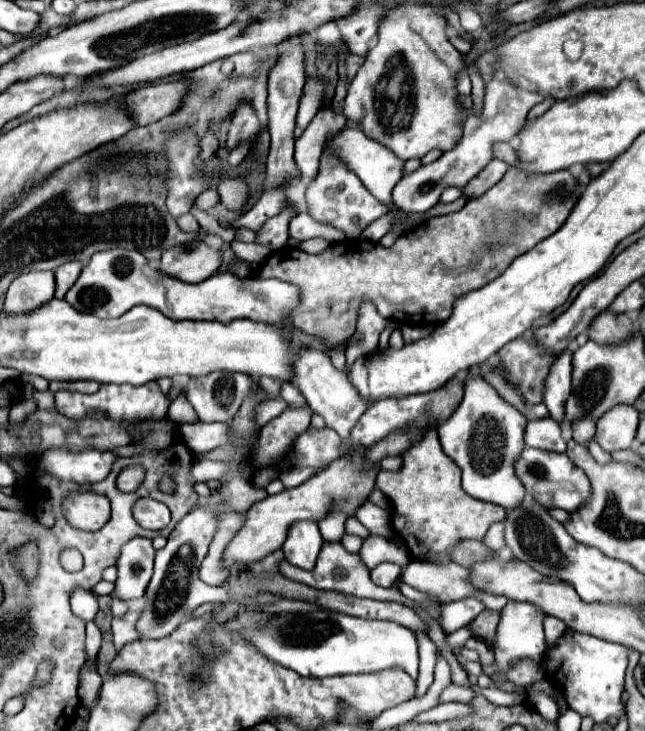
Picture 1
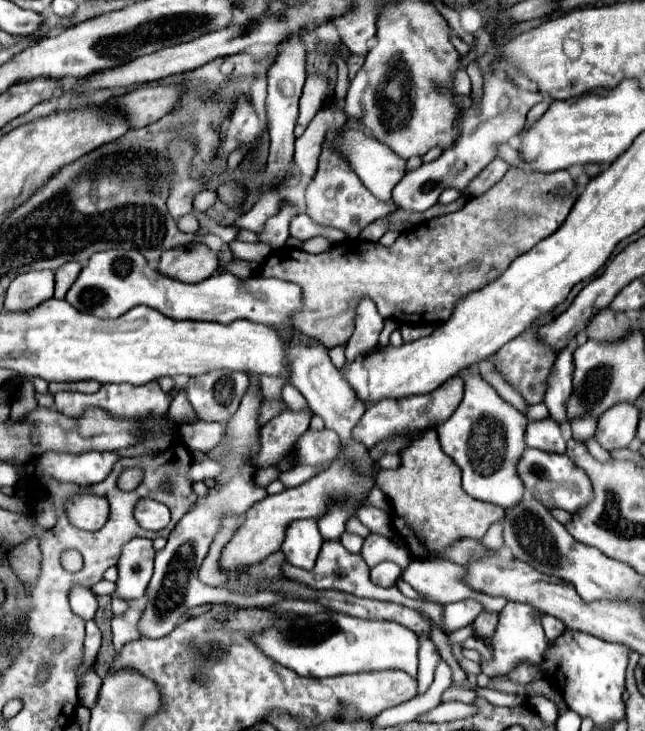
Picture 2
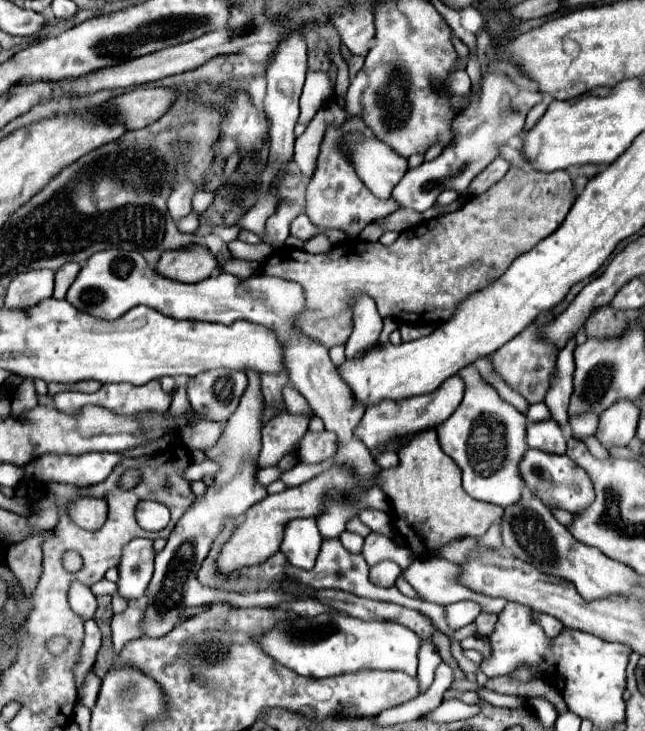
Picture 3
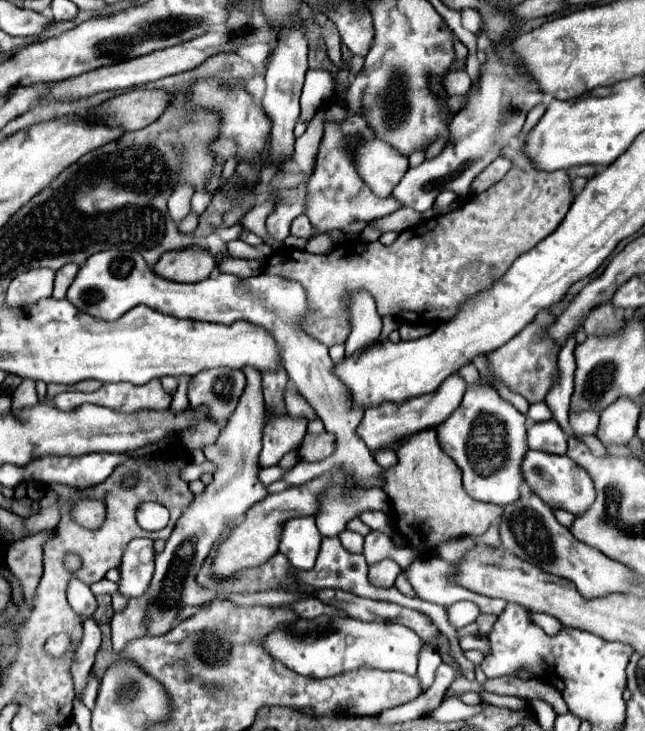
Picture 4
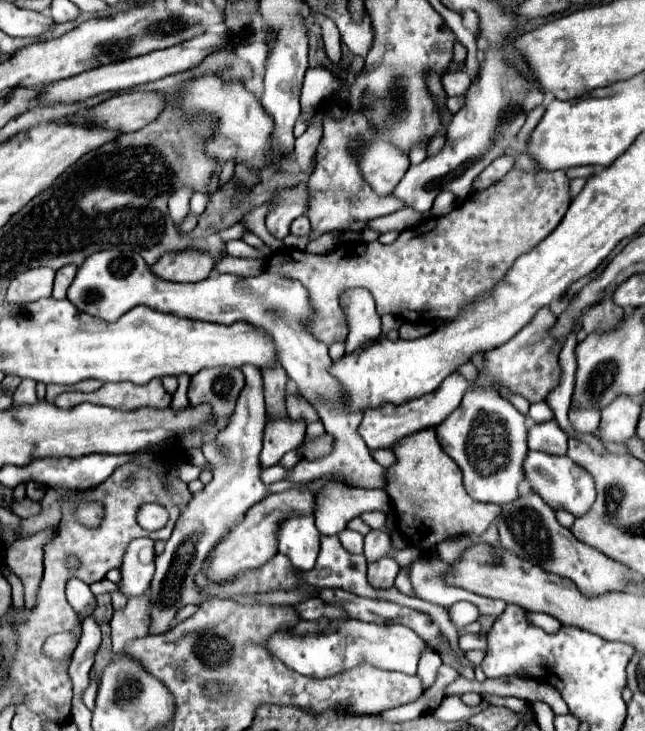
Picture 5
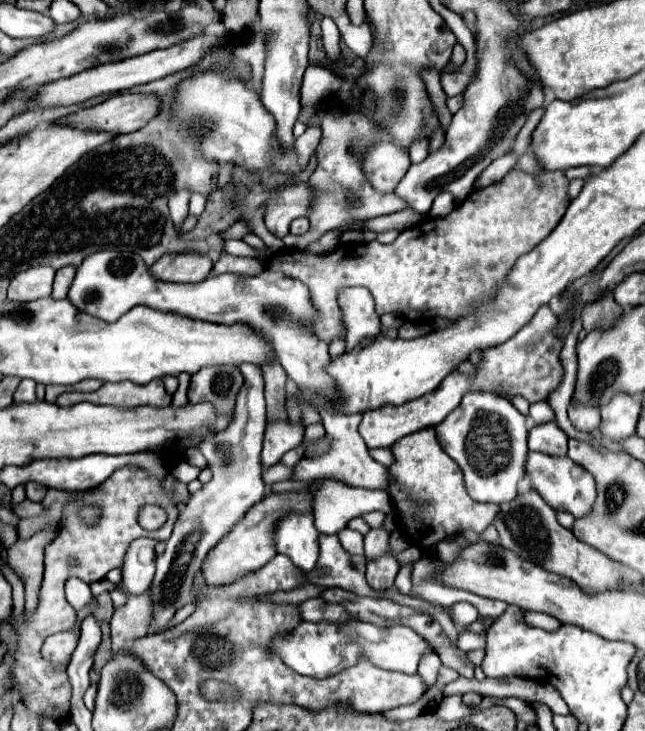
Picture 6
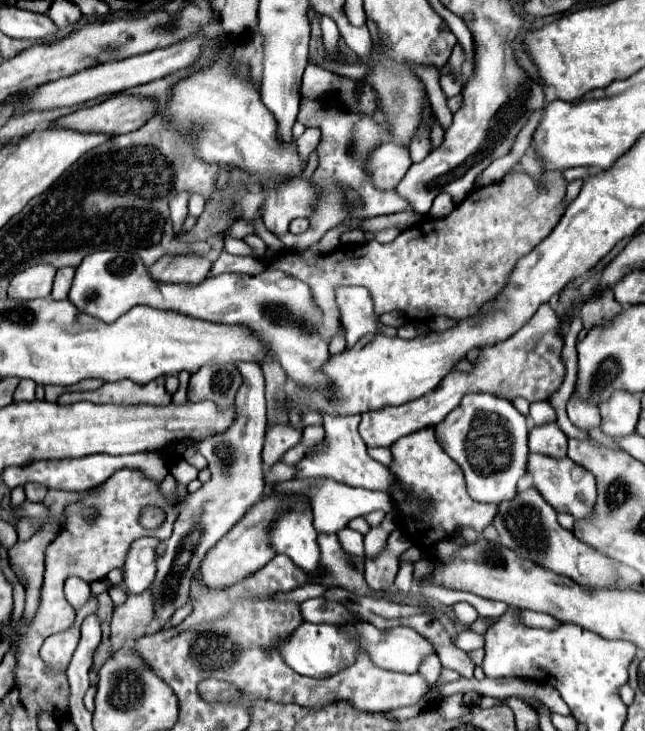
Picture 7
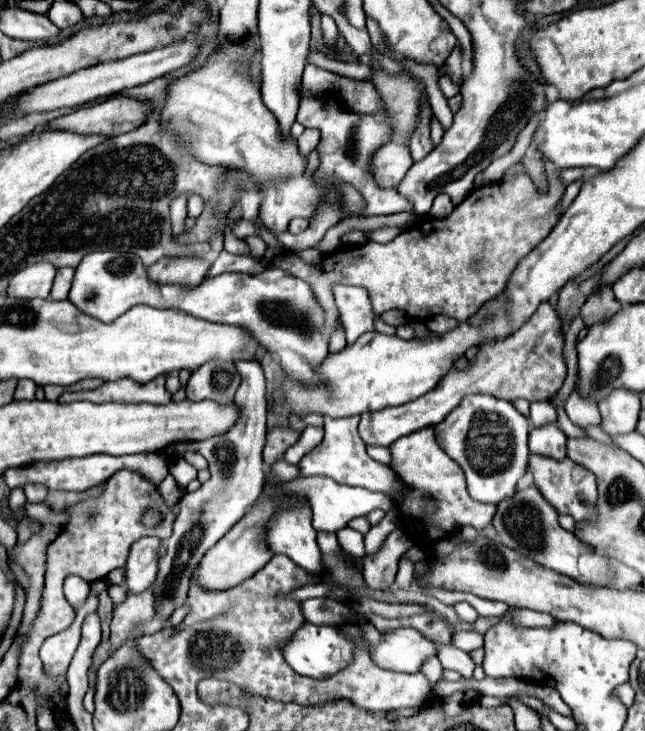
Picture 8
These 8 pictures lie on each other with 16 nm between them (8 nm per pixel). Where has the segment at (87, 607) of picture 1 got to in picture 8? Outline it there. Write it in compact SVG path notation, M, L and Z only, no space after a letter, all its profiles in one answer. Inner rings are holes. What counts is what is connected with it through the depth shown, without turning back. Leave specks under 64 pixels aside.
M68 576L64 582L64 592L66 592L66 600L74 608L80 608L90 594L90 584L78 576Z

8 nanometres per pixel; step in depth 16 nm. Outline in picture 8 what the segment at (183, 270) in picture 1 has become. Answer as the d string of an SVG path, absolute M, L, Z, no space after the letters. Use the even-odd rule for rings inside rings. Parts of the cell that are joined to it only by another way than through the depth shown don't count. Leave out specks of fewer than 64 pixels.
M164 258L148 268L148 276L158 284L196 286L208 276L210 262L204 258Z

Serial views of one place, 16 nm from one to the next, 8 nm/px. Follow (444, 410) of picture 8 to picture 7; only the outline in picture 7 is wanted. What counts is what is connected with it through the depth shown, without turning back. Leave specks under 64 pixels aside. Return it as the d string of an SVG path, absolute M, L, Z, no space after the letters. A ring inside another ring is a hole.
M544 304L544 308L540 308L540 312L536 312L536 316L532 316L532 320L524 324L524 328L520 328L512 340L496 344L496 348L482 348L480 360L470 374L452 370L432 392L412 402L364 412L360 422L360 436L364 438L366 446L392 446L406 434L440 424L468 392L490 392L506 400L514 400L518 396L526 398L528 402L548 400L564 380L564 364L560 358L564 342L558 334L558 326L560 318L550 308L550 304Z

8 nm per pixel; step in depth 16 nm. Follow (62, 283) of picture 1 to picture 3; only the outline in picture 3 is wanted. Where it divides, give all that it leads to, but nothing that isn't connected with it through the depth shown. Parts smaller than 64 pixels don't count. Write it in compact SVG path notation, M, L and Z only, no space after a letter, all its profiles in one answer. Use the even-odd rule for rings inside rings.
M68 262L64 264L60 270L56 270L56 286L54 286L54 298L64 298L68 288L72 286L72 282L76 280L78 272L80 272L80 264Z

